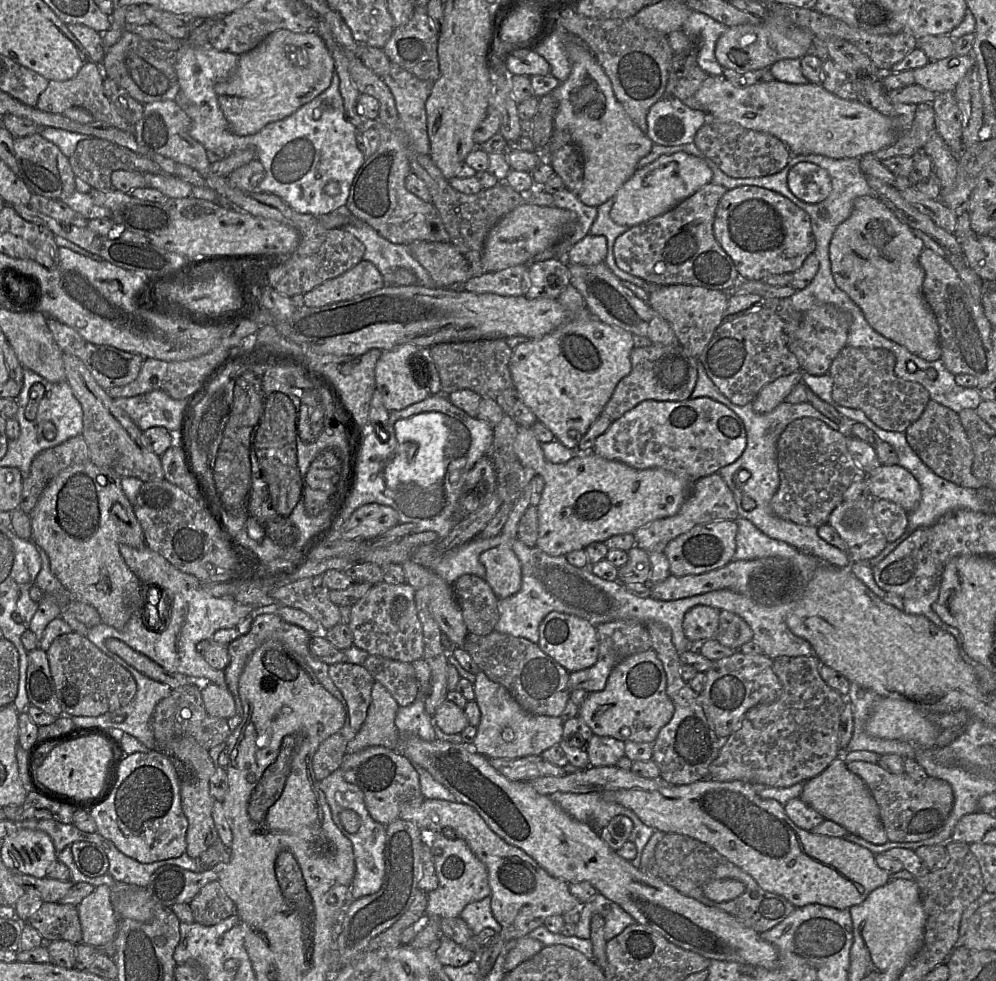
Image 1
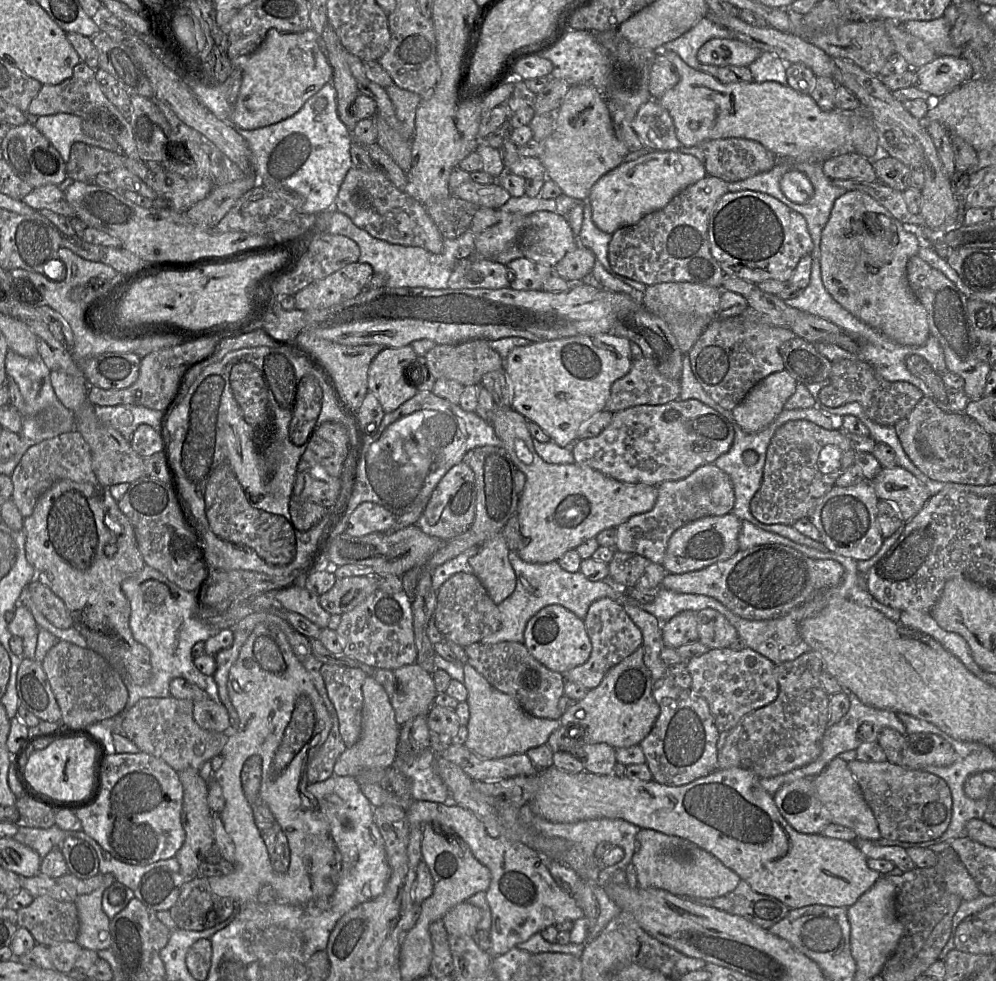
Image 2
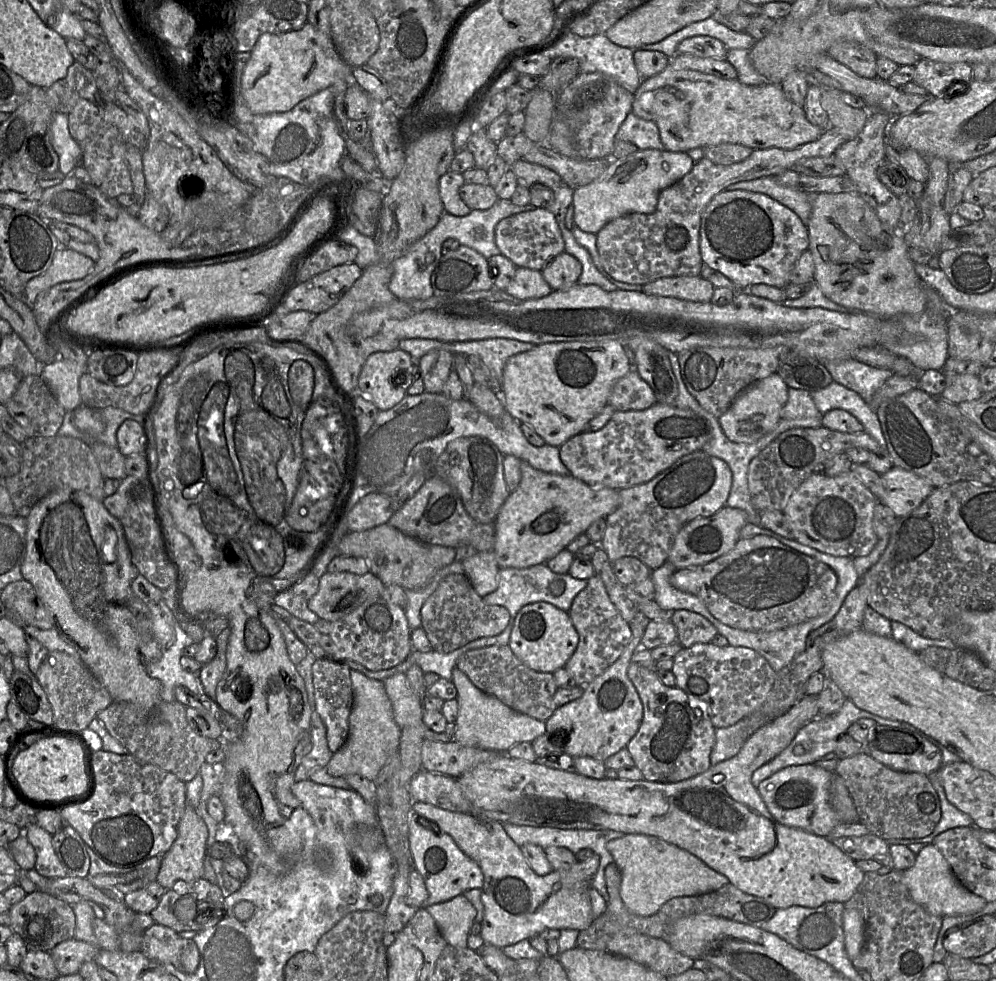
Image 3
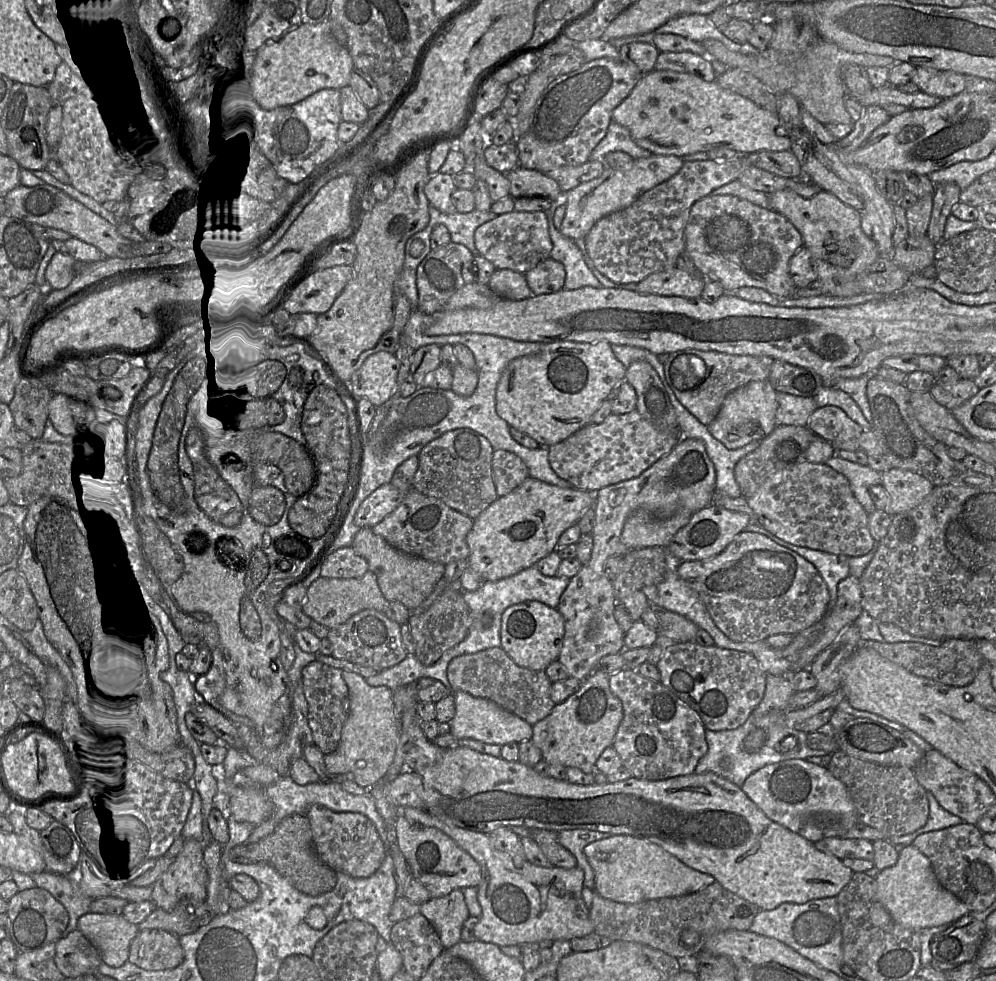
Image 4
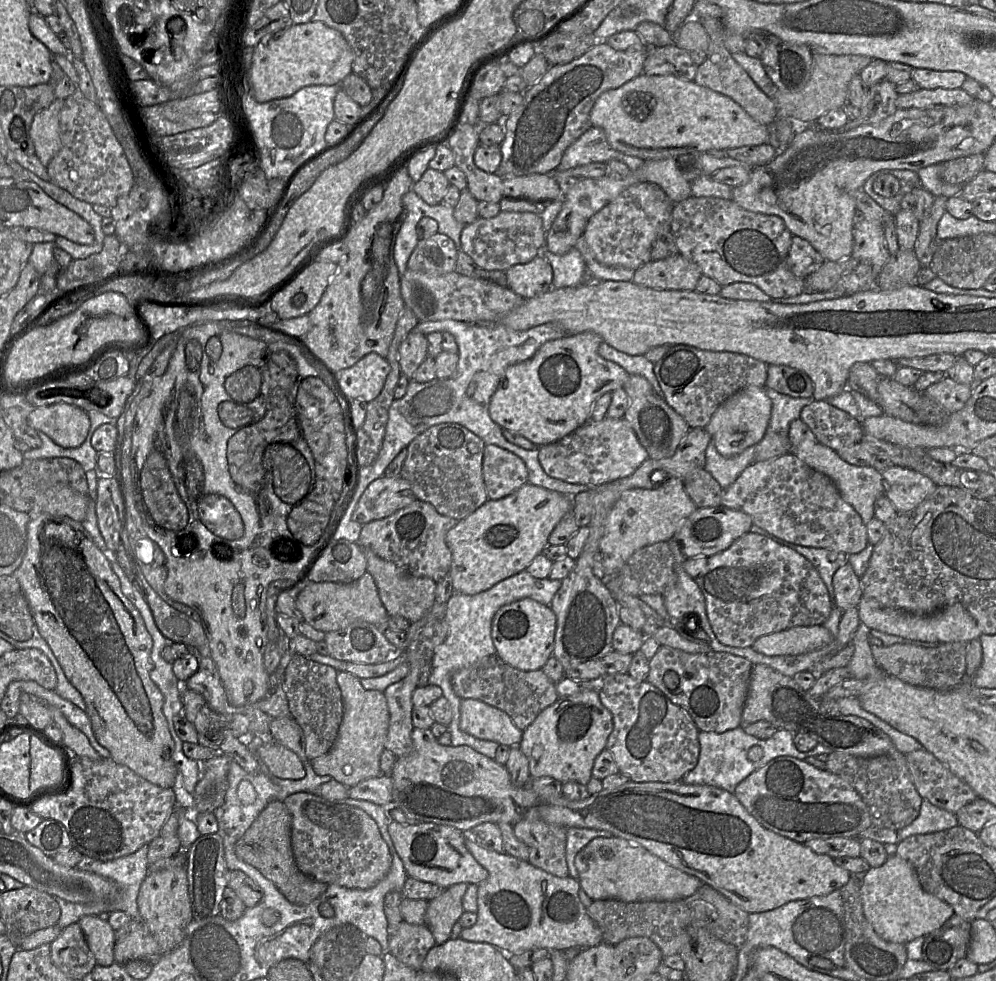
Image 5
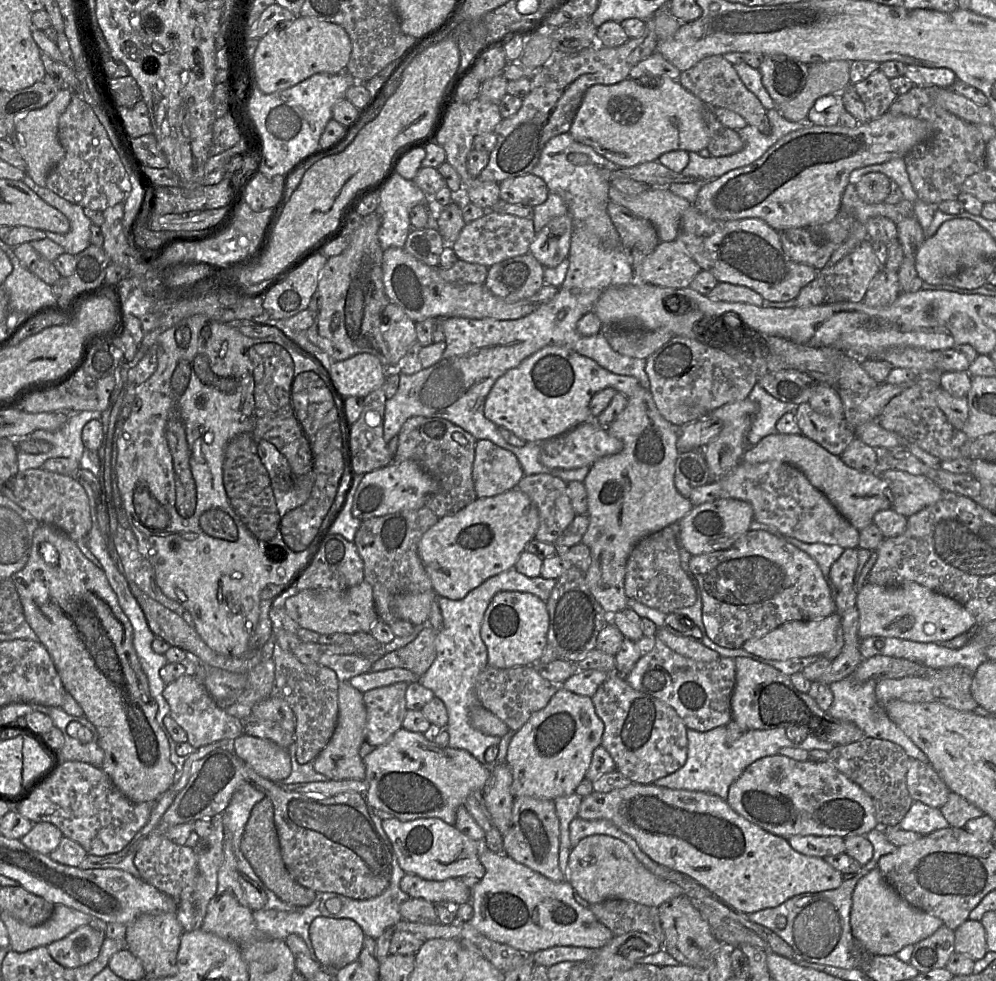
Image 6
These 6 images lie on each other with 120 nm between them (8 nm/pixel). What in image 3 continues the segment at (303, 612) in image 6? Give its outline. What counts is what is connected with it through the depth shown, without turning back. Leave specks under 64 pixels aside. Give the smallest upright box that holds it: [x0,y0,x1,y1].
[308,573,385,622]

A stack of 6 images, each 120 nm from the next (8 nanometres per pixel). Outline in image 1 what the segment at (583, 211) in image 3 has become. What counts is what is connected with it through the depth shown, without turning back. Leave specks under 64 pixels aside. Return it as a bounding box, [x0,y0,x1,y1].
[611,152,713,227]

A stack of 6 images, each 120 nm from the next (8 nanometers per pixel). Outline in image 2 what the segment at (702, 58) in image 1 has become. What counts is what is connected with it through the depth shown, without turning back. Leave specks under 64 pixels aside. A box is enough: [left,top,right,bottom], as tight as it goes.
[659,17,735,70]

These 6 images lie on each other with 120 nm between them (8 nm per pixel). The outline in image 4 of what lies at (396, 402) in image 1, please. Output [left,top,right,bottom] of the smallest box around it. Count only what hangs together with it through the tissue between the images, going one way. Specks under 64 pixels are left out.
[348,351,399,407]

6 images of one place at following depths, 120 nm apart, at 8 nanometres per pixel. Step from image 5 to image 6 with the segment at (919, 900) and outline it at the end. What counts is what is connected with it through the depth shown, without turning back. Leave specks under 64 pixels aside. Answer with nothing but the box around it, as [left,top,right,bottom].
[851,866,942,956]

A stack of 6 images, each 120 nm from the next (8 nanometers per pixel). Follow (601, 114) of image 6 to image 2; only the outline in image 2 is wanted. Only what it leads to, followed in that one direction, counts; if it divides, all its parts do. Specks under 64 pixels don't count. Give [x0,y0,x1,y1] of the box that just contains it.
[653,51,853,158]

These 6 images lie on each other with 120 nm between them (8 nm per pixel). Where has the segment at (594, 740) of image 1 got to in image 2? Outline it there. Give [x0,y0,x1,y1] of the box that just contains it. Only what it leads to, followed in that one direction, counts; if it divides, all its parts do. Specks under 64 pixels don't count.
[577,743,616,775]

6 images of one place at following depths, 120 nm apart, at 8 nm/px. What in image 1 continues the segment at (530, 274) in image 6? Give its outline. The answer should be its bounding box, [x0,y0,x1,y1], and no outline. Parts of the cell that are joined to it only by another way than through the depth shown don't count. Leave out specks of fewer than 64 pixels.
[564,233,606,265]

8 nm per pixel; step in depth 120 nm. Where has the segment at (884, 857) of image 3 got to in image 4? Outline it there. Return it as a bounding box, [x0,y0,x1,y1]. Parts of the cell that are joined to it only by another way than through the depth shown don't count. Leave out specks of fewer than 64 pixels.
[814,837,874,860]

